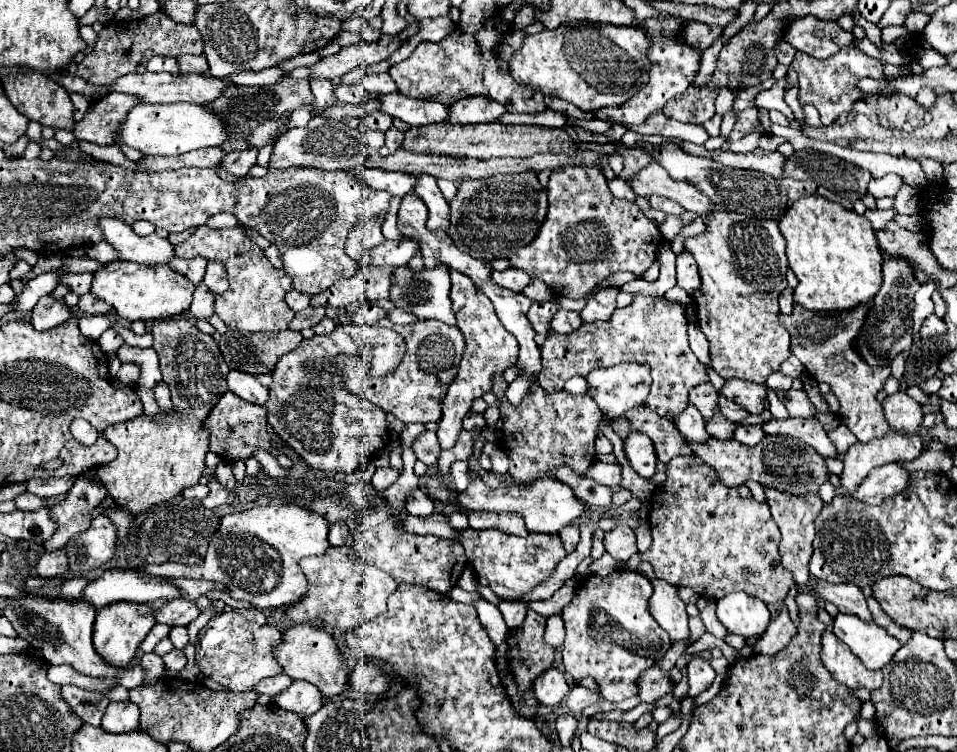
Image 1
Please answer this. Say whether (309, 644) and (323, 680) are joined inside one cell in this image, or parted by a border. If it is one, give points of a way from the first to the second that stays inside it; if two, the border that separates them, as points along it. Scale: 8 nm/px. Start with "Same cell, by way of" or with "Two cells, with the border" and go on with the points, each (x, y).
Same cell, by way of (316, 662)

